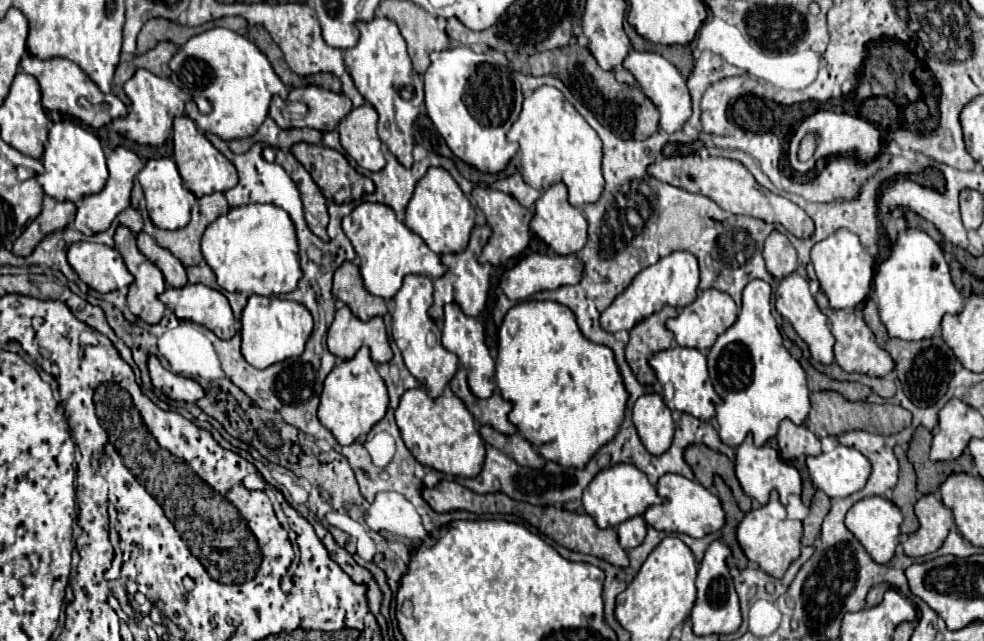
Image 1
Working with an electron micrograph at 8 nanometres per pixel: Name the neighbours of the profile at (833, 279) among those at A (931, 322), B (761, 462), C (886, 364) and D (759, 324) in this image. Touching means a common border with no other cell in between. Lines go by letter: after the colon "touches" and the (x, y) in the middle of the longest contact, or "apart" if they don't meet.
A: touches (873, 279)
B: apart
C: touches (829, 303)
D: apart

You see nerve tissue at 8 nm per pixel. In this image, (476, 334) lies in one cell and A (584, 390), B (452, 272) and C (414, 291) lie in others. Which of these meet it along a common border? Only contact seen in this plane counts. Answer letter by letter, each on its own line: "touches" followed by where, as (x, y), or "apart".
A: touches (495, 382)
B: touches (462, 310)
C: touches (446, 348)

